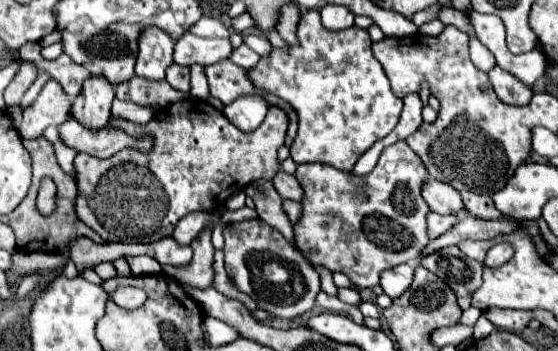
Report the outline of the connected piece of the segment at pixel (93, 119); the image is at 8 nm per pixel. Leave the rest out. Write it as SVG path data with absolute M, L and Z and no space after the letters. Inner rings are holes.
M91 76L85 80L81 94L71 104L71 118L89 130L101 130L111 116L111 100L115 98L115 86L109 86L105 78Z

